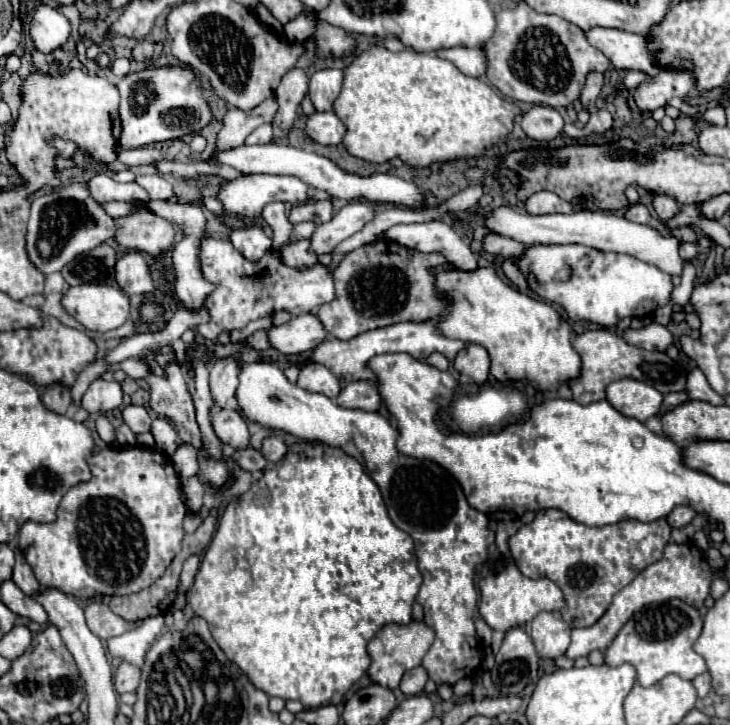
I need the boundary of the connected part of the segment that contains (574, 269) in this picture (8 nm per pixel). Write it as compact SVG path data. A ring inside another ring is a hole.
M533 245L525 251L523 259L517 259L517 265L527 277L529 287L539 297L561 305L569 313L571 321L589 321L601 327L613 327L625 317L649 317L657 307L669 303L673 291L671 275L667 275L659 267L643 263L641 259L635 259L631 255L603 253L585 245Z

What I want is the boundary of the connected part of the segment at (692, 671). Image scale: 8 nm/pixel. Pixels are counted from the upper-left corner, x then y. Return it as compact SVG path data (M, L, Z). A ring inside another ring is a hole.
M669 599L665 603L659 603L659 607L647 605L645 609L637 611L613 639L613 643L605 651L605 661L607 665L631 663L637 669L637 681L643 687L655 685L669 673L691 681L707 671L705 659L693 651L693 645L701 635L701 627L703 617L699 615L699 611L681 599Z

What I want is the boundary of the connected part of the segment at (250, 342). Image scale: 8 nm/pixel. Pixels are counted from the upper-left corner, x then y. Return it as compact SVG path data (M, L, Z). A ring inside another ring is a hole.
M255 331L255 335L251 335L251 339L247 339L247 347L255 349L255 351L271 349L271 343L267 339L267 331Z

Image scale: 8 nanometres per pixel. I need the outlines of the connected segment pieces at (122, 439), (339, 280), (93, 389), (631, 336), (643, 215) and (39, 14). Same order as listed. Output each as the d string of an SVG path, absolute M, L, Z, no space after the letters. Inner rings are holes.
M121 425L117 429L117 439L123 447L135 447L137 445L137 439L135 439L135 433L127 427L127 425Z
M375 241L353 249L335 267L335 299L319 307L317 317L337 339L353 339L365 331L403 321L437 321L445 303L435 295L435 279L429 269L441 263L445 263L445 257L439 253L425 255L395 241Z
M95 379L89 389L85 391L81 399L81 407L87 409L89 413L99 413L99 411L111 411L117 409L123 401L121 385L117 381L105 381L105 379Z
M651 323L643 329L627 329L623 333L625 341L631 343L631 345L637 345L637 347L643 347L647 351L661 351L665 353L671 345L675 345L675 337L673 333L665 327L665 325L659 325L659 323Z
M635 203L635 205L627 207L627 211L625 211L623 217L631 219L631 221L635 221L635 223L647 223L647 227L655 227L655 231L659 231L659 235L673 235L673 233L671 233L659 219L655 219L655 217L647 211L647 207L641 205L641 203Z
M41 3L31 19L31 39L43 53L51 53L61 47L71 33L69 19L55 7Z

